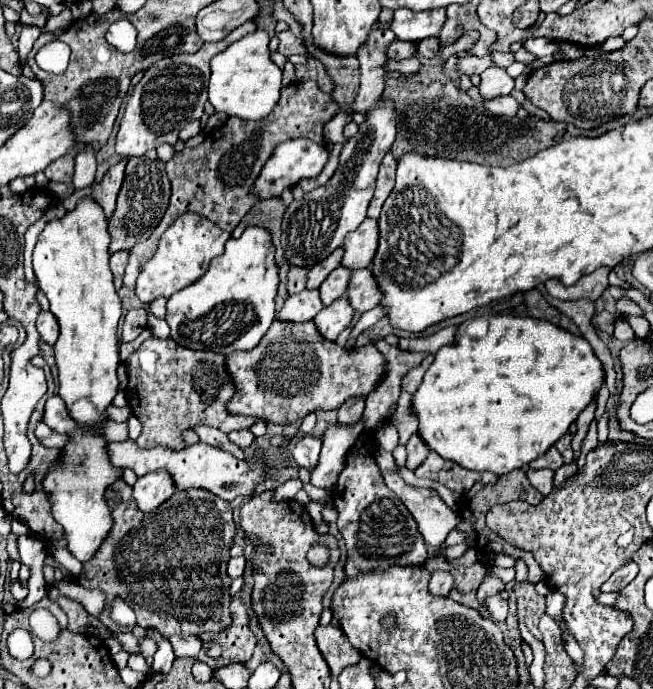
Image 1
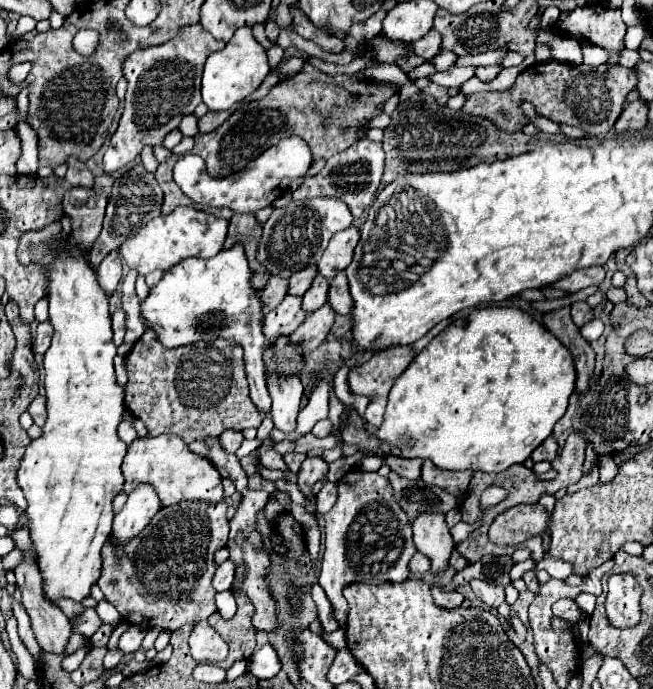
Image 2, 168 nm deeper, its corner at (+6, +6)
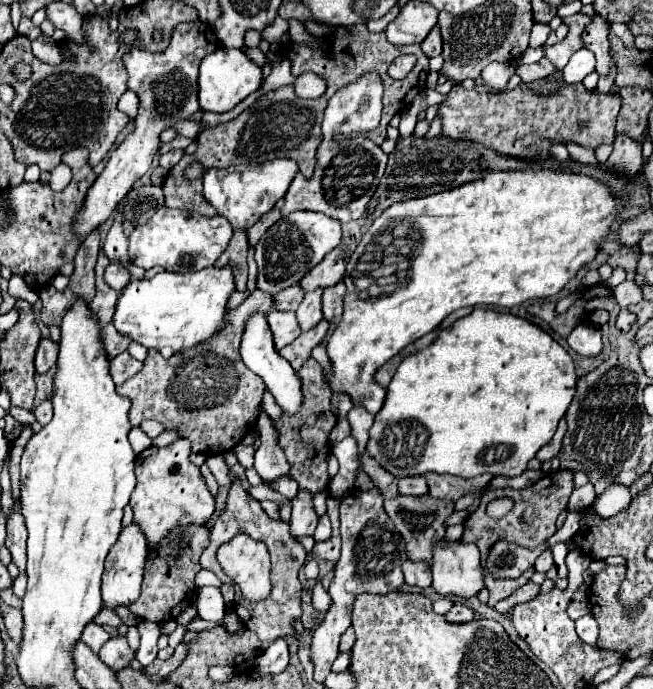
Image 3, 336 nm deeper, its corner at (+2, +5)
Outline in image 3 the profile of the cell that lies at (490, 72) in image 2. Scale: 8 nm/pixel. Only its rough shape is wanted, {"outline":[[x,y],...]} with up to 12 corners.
{"outline":[[493,62],[483,70],[483,78],[505,92],[515,74],[513,62]]}

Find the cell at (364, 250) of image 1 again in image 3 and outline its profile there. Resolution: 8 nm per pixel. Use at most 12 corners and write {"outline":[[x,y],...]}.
{"outline":[[333,250],[299,286],[305,292],[329,288],[343,280],[345,260]]}

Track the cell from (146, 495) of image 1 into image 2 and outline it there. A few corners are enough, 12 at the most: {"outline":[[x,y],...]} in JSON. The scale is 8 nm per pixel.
{"outline":[[137,485],[115,515],[113,539],[123,545],[161,509],[153,485]]}

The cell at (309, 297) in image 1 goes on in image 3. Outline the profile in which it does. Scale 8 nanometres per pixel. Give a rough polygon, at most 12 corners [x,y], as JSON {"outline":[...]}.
{"outline":[[295,312],[267,316],[277,350],[301,334]]}

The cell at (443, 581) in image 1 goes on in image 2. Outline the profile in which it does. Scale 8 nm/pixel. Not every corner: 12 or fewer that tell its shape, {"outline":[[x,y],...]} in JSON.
{"outline":[[431,585],[431,595],[439,607],[453,609],[463,603],[461,593]]}

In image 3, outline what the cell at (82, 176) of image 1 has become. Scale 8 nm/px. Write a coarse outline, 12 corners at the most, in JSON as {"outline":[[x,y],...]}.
{"outline":[[65,164],[51,172],[51,190],[61,192],[71,182],[71,168]]}

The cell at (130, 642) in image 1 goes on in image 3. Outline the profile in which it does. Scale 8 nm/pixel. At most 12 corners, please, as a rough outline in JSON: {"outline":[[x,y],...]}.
{"outline":[[195,618],[186,625],[189,631],[202,631],[225,625]]}

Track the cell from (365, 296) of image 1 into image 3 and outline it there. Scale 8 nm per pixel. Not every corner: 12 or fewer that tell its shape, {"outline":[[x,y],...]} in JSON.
{"outline":[[343,282],[323,290],[325,320],[343,314]]}

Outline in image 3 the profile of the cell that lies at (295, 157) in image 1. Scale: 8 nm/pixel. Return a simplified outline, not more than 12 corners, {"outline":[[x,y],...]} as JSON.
{"outline":[[297,162],[203,170],[205,198],[233,230],[251,228],[297,174]]}

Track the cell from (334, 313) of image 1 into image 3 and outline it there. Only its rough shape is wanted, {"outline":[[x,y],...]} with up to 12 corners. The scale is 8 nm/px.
{"outline":[[321,320],[303,332],[281,354],[295,370],[311,356],[323,340],[329,322]]}

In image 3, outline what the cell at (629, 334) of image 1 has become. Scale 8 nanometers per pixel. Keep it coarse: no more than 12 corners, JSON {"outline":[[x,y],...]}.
{"outline":[[583,322],[567,336],[581,356],[601,352],[601,330]]}

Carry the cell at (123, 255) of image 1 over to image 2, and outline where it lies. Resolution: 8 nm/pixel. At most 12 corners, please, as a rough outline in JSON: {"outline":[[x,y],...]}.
{"outline":[[119,251],[97,267],[99,283],[113,293],[121,281]]}

